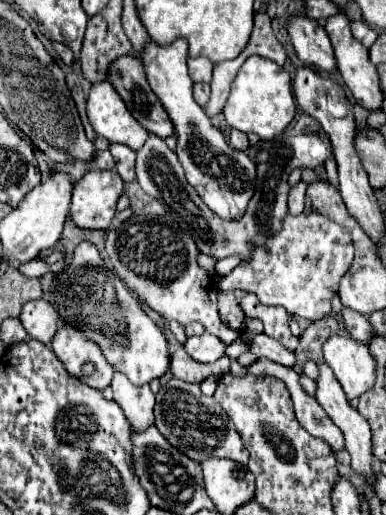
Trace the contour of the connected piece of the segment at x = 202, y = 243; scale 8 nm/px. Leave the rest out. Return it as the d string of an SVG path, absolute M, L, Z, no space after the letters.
M154 134L146 140L146 144L136 152L136 178L142 190L164 204L166 212L174 212L182 228L192 236L198 244L200 252L212 254L218 260L230 254L240 254L242 260L248 260L252 254L252 246L262 246L276 230L282 226L282 218L288 212L288 176L294 168L308 168L308 164L318 164L324 168L328 156L332 156L332 146L328 138L316 134L302 136L280 136L270 144L270 160L258 164L258 180L256 194L248 204L248 210L242 220L222 220L216 216L196 194L196 190L188 184L184 176L184 168L180 166L176 154L166 146L166 142Z

